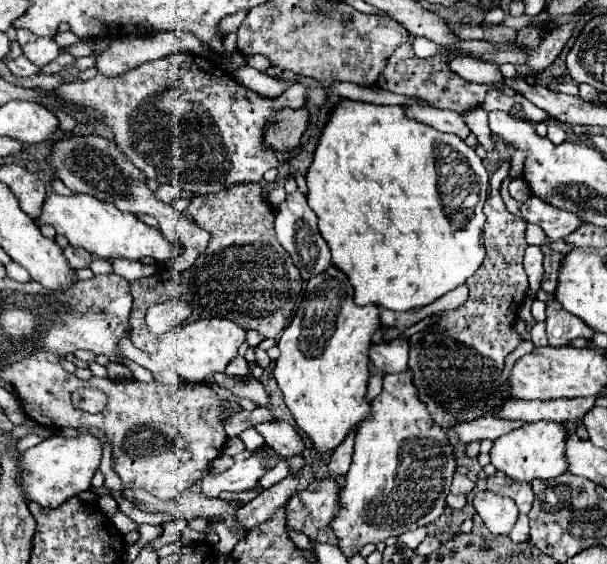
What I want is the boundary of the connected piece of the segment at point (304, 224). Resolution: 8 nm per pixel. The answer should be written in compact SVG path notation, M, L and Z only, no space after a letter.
M296 191L292 195L286 197L284 203L276 205L276 221L274 221L274 229L276 229L276 237L282 243L282 247L290 253L294 265L300 269L300 275L304 281L308 281L310 277L314 277L316 273L322 273L328 269L330 265L330 249L324 241L324 237L318 231L316 225L316 215L314 211L308 207L306 197Z

